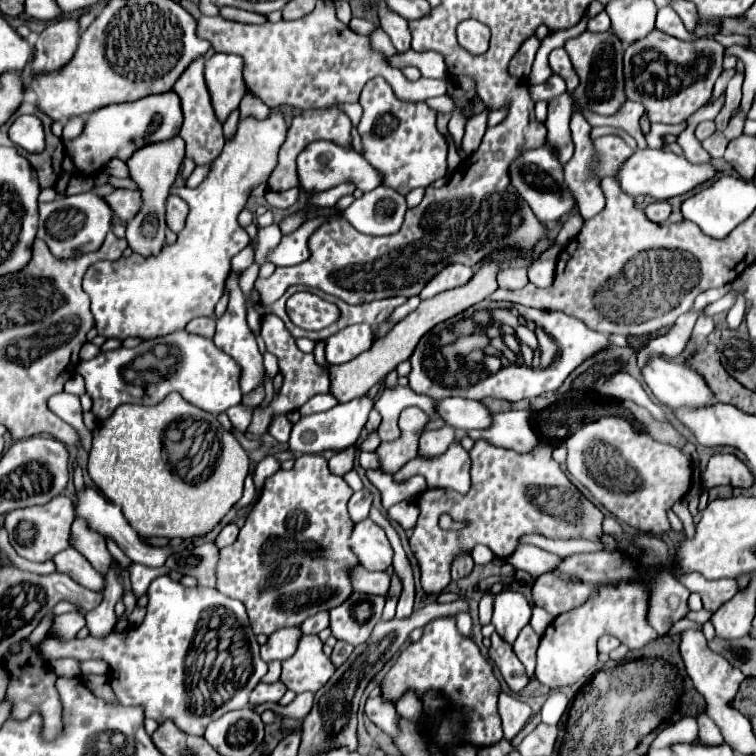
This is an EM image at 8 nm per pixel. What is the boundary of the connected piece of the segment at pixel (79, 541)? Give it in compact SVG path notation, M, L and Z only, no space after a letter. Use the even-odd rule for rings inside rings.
M75 518L71 526L71 546L79 550L101 576L105 576L115 562L113 556L107 552L105 536L91 530L87 522L83 522L83 518Z

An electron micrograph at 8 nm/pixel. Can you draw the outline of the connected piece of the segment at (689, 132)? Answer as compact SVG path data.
M691 118L691 120L689 120L689 126L687 126L687 128L681 132L681 136L679 136L679 144L681 144L687 160L707 162L707 160L711 160L711 158L709 158L709 154L701 148L701 144L695 140L695 136L693 136L695 126L697 126L697 124L695 124L695 120Z

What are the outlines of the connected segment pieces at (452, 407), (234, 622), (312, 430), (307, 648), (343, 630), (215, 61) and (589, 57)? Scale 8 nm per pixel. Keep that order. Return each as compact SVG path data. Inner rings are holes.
M445 398L437 404L437 414L453 428L463 430L487 430L493 424L491 410L479 402L479 400L467 400L467 398Z
M159 576L151 582L149 586L149 606L147 606L147 616L141 626L137 628L127 628L123 632L113 632L103 642L97 638L73 638L71 642L57 642L57 640L45 640L41 650L45 660L55 660L55 658L75 658L75 660L93 660L93 658L103 658L111 666L111 686L121 700L123 706L141 706L145 712L145 718L153 718L157 722L163 722L171 718L181 730L187 734L203 734L205 726L219 718L221 714L237 708L247 708L249 704L249 694L251 690L259 684L259 680L267 674L267 664L259 656L259 644L255 640L255 634L251 632L251 624L245 612L245 606L239 600L227 598L215 588L185 588L181 582L171 580L169 576ZM221 640L231 640L231 646L227 648L227 654L233 658L233 692L229 690L219 690L219 666L217 658L221 656L219 652L219 642Z
M361 396L361 398L355 398L347 404L337 404L335 408L321 412L321 414L301 416L299 422L293 426L293 432L289 438L289 448L295 452L301 452L301 454L315 454L315 452L321 452L327 448L341 450L341 448L353 446L357 442L367 418L369 418L369 412L373 410L373 404L375 404L375 398Z
M311 634L299 640L297 652L283 662L281 682L295 694L317 692L333 676L333 664L323 654L323 642Z
M355 592L343 606L331 610L331 634L337 640L349 642L351 646L365 644L371 636L373 628L381 620L381 612L385 606L383 596L369 596L363 592Z
M213 54L205 60L205 82L215 114L221 122L227 120L229 112L239 106L243 94L247 92L241 66L243 60L235 54Z
M587 30L565 42L565 52L569 54L581 84L575 90L575 98L579 102L581 108L599 112L599 114L615 114L623 102L625 102L625 94L623 94L623 44L615 38L615 34L611 34L611 30L607 34L587 34Z

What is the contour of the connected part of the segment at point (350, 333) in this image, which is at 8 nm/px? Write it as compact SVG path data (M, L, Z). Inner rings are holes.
M347 326L345 330L339 330L325 342L325 357L330 364L340 365L349 362L371 346L371 326Z

